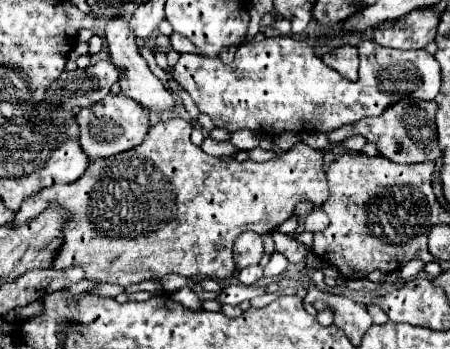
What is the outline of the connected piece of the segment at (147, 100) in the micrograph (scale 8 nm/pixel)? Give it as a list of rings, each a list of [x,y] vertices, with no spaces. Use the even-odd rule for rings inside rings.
[[[114,17],[108,21],[106,25],[106,45],[110,49],[110,59],[112,63],[122,69],[120,73],[120,87],[122,87],[122,95],[138,101],[144,109],[148,111],[158,111],[158,113],[164,113],[164,111],[170,111],[174,107],[174,97],[170,91],[164,89],[162,81],[150,71],[148,63],[142,59],[142,55],[138,53],[138,47],[136,47],[136,37],[132,33],[132,29],[128,27],[128,23],[122,19],[122,17]]]

